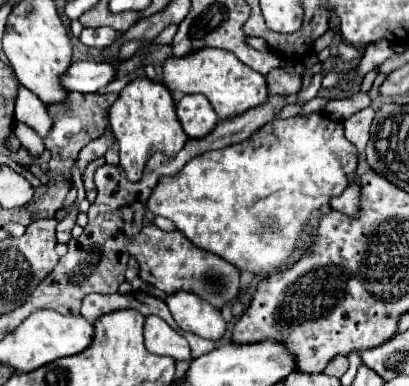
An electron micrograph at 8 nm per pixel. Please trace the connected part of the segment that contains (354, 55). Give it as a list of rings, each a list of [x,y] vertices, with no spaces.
[[[340,43],[338,45],[338,55],[344,61],[352,61],[352,59],[358,59],[360,57],[360,51],[354,45],[350,45],[350,43]]]

